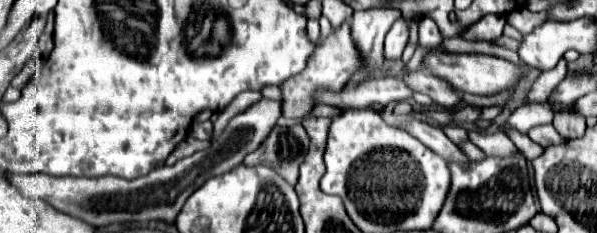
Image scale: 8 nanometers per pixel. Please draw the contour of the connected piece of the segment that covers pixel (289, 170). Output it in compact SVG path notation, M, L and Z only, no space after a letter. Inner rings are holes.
M301 124L279 128L275 126L263 144L245 156L245 166L271 166L279 176L283 176L291 186L299 180L299 166L307 154L309 138Z

